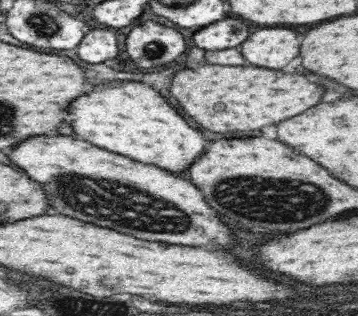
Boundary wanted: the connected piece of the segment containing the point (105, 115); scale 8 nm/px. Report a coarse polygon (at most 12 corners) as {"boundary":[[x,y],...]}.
{"boundary":[[98,84],[72,130],[170,172],[206,148],[156,90]]}

